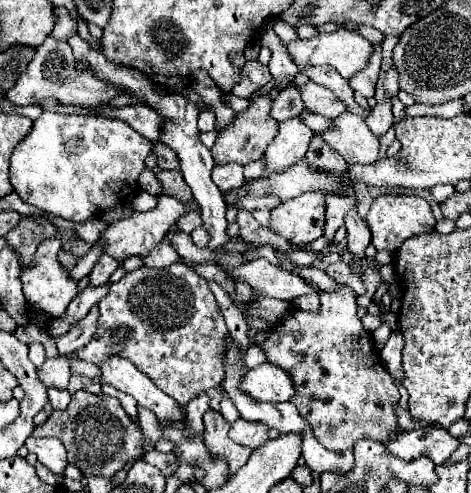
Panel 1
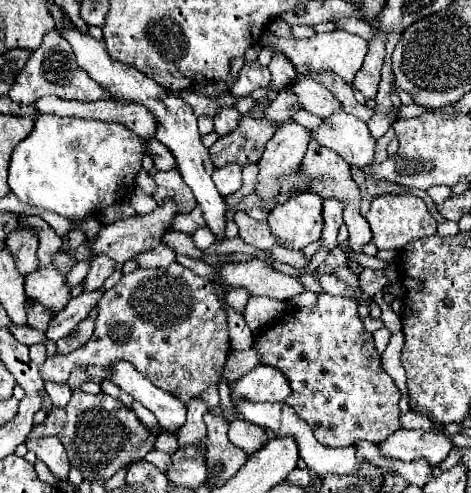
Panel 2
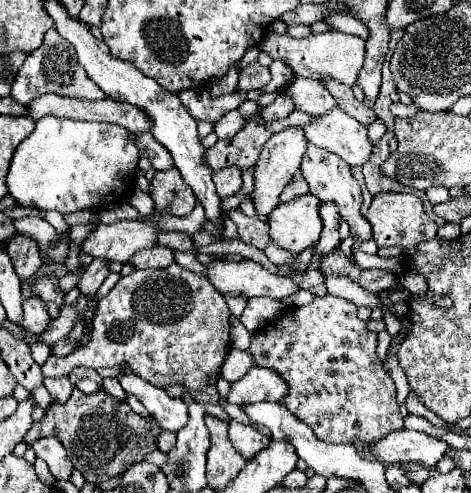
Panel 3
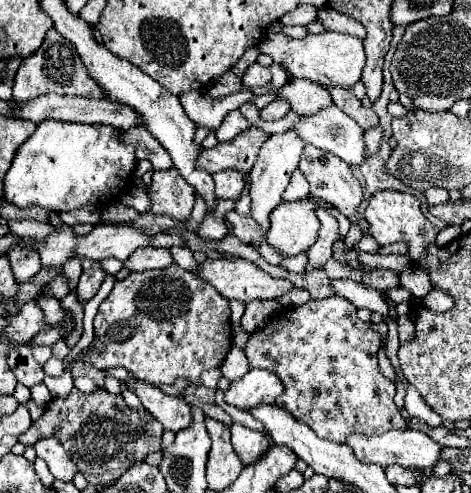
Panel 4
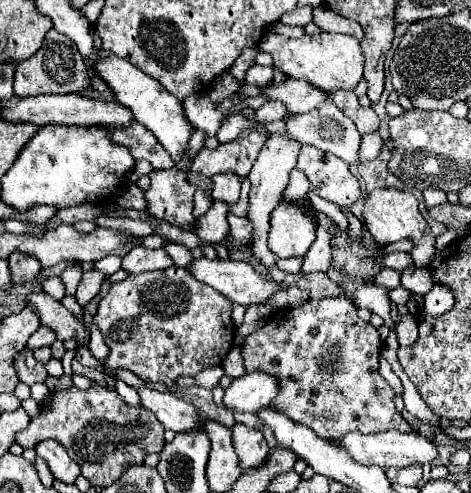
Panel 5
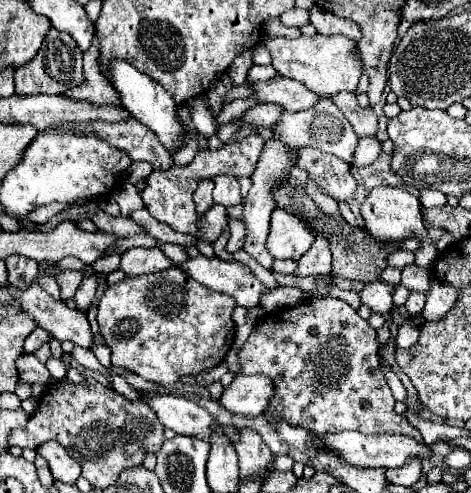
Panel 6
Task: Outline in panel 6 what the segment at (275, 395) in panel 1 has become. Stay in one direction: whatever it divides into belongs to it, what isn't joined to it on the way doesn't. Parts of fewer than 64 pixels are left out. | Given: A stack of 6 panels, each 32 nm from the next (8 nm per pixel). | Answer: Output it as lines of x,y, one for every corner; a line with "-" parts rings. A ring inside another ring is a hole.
238,374
220,398
220,404
234,414
260,416
268,406
268,400
274,396
276,388
272,378
264,374

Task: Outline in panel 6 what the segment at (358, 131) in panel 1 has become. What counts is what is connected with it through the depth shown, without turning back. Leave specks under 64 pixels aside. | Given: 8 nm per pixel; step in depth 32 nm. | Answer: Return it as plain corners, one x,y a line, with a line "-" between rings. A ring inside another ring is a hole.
322,98
312,110
304,110
304,112
296,112
296,114
284,112
278,120
278,128
274,130
274,134
280,140
284,140
288,146
294,146
294,148
312,146
320,152
328,152
328,154
338,156
338,158
346,160
348,164
352,164
354,152
358,146
358,134
352,130
352,124
334,106
334,102
330,98

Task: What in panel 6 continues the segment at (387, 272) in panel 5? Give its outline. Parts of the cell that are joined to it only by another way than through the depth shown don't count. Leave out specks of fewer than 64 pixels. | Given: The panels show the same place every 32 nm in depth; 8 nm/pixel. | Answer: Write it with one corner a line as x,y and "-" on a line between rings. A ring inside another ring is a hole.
384,268
382,270
382,274
378,276
378,280
380,282
386,282
386,284
392,284
392,286
396,286
396,284
400,284
400,270
398,268

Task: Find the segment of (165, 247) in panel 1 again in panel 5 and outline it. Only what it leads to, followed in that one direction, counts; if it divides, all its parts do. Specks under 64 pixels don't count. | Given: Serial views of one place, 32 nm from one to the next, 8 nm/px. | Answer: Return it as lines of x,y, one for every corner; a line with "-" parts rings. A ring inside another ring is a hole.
134,248
128,256
122,260
122,268
128,270
130,274
142,274
148,270
164,270
172,266
172,258
164,248

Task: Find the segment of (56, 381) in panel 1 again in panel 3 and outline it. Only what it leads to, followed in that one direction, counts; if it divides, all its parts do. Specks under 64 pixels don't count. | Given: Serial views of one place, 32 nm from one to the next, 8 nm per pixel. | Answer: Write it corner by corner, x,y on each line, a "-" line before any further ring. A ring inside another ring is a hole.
176,262
162,270
134,270
98,302
92,338
84,348
68,356
52,354
42,364
45,378
66,378
72,368
128,364
138,376
158,388
180,384
184,392
200,392
208,378
218,378
230,352
230,310
208,278
198,276

